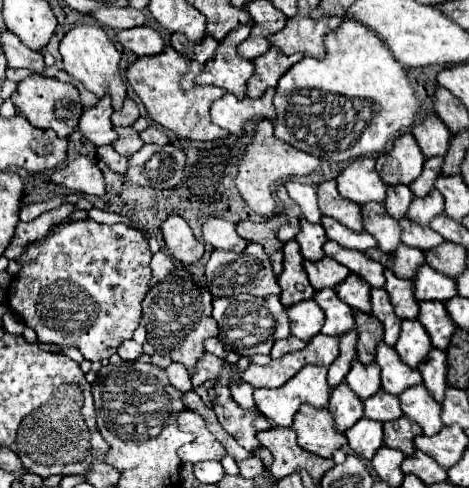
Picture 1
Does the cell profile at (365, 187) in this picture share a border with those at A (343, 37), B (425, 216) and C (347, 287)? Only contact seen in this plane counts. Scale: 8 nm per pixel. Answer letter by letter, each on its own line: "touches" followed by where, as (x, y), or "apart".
A: touches (357, 158)
B: apart
C: apart

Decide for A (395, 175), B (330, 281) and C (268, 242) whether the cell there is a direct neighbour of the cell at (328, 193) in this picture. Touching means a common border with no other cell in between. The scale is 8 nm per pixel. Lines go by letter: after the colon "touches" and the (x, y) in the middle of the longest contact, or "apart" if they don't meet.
A: apart
B: apart
C: apart

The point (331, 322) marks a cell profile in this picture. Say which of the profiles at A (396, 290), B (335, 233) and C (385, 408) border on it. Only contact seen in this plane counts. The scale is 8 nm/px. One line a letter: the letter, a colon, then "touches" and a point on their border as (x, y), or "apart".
A: apart
B: apart
C: apart

